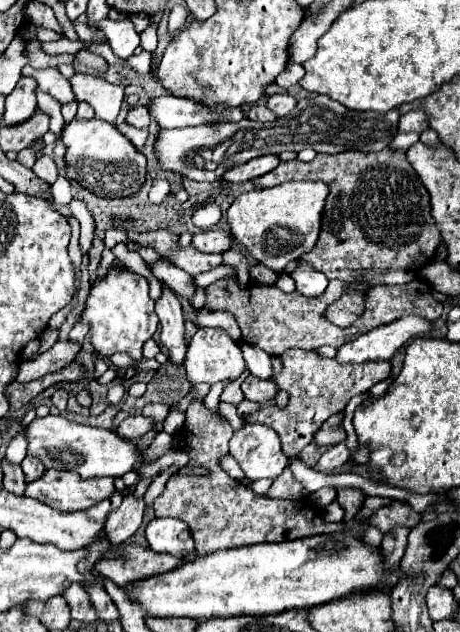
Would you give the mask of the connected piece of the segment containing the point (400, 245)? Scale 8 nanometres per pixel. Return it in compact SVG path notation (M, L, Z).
M382 149L378 153L364 153L364 151L344 151L336 155L316 155L310 163L302 163L298 159L280 163L274 171L254 179L258 189L276 187L284 181L324 181L330 187L330 195L326 199L324 215L322 215L322 231L316 241L316 247L310 253L304 253L300 259L314 265L320 273L324 273L328 279L340 279L348 287L348 291L328 305L324 311L324 317L334 323L336 327L350 327L362 313L366 303L366 291L372 287L366 281L360 281L356 271L386 271L386 269L404 269L410 271L416 267L424 267L432 263L436 249L442 241L440 229L436 227L436 221L430 213L430 195L426 193L426 187L422 185L420 177L414 173L412 165L406 159L406 153L400 149Z

